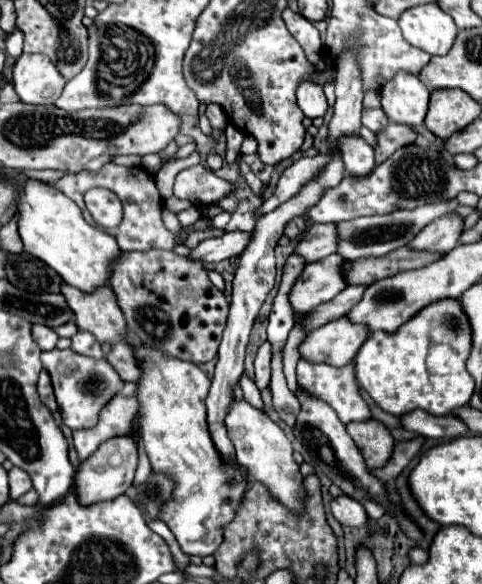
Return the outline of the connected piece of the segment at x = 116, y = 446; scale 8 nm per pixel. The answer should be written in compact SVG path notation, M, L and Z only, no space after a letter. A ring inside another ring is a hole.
M135 418L133 422L133 434L121 436L121 438L111 438L107 442L103 442L85 462L79 464L77 474L75 474L75 492L81 504L93 504L93 502L103 502L103 500L113 500L117 496L121 496L133 482L135 476L135 468L139 462L139 452L137 452L137 438L135 434L139 434L139 420Z

